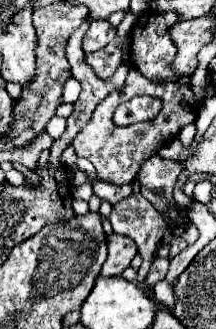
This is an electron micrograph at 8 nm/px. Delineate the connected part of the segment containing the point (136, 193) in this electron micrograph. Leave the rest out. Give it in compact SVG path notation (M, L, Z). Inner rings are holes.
M134 188L132 194L120 200L110 214L110 222L116 234L132 238L142 256L142 268L138 270L138 282L144 288L144 276L152 266L152 252L156 242L164 236L168 224L162 214L140 194L140 188Z

